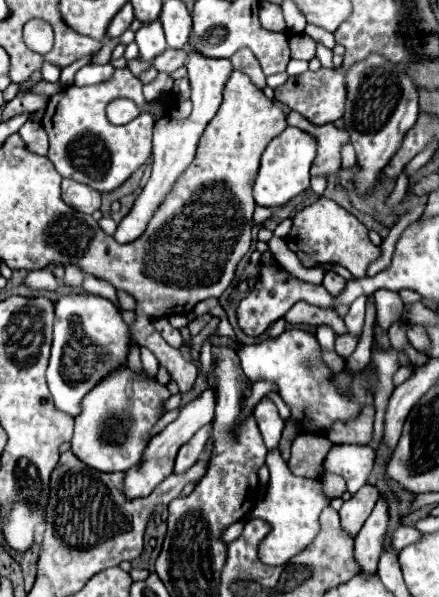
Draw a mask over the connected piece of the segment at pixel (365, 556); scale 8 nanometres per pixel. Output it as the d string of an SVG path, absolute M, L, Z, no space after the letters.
M378 499L372 515L366 519L362 531L354 541L354 559L360 565L360 575L370 577L376 573L378 557L384 549L384 535L388 529L386 501Z

